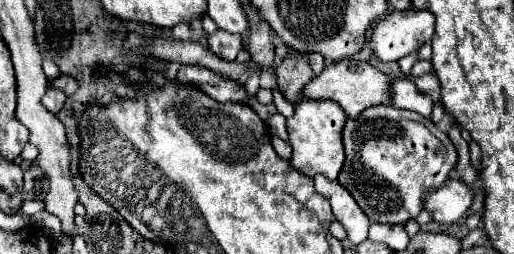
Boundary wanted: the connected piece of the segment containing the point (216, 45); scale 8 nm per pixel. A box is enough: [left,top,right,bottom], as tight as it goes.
[208,31,242,61]

